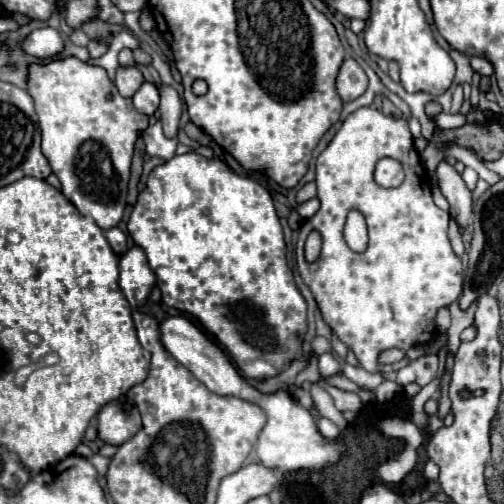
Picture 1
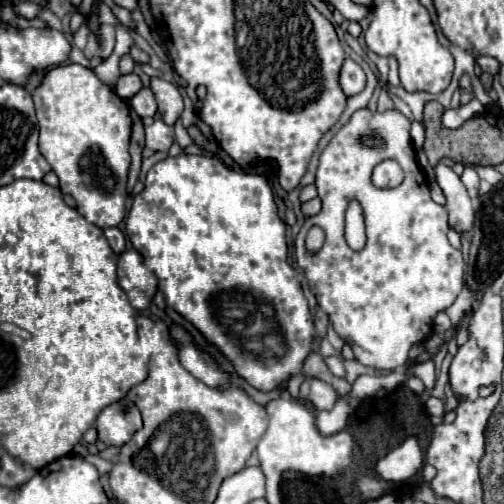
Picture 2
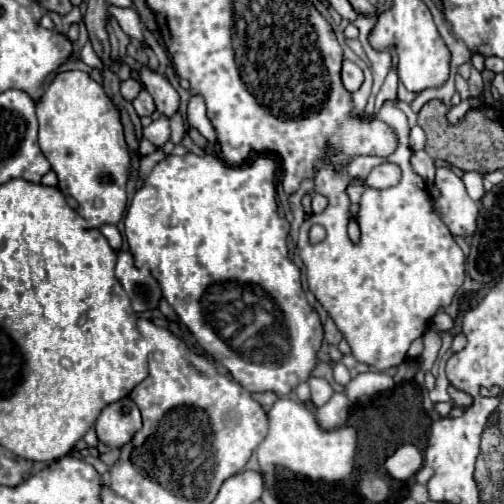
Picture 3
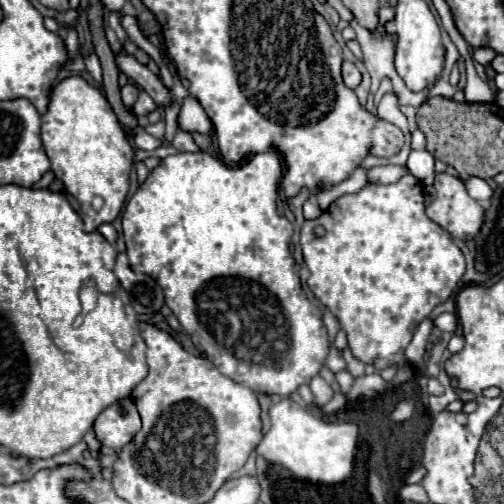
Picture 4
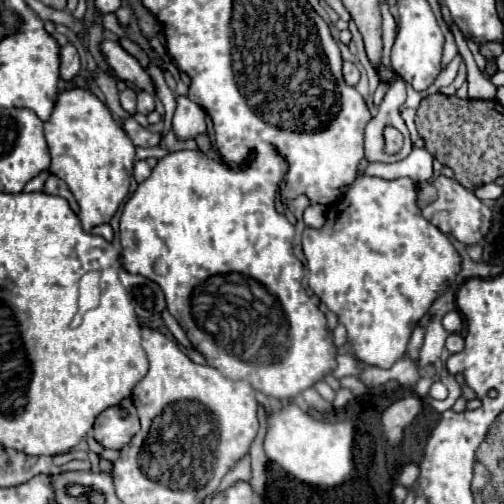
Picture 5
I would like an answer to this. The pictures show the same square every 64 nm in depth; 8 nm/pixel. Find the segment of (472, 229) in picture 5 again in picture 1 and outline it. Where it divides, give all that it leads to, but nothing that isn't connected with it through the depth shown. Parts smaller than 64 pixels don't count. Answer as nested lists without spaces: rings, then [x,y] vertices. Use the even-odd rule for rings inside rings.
[[[440,162],[436,168],[436,178],[442,194],[450,204],[450,216],[460,228],[466,228],[472,216],[472,194],[466,188],[462,176],[448,162]]]

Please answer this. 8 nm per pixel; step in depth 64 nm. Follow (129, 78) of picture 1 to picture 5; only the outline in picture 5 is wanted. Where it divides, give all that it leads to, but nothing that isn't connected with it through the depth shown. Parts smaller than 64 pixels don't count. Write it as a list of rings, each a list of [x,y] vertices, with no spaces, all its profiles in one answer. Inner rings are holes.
[[[130,88],[120,92],[120,104],[128,114],[136,114],[136,92]]]

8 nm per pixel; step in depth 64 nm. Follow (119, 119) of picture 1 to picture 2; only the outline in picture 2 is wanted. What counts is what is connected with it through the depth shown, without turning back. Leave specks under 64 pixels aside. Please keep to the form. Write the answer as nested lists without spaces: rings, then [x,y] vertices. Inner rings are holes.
[[[78,64],[52,68],[44,76],[42,84],[32,92],[32,98],[40,124],[40,152],[56,172],[62,194],[70,194],[78,204],[76,210],[98,228],[118,226],[126,216],[126,178],[130,168],[128,144],[132,120],[126,104],[108,84],[100,82],[92,70]]]

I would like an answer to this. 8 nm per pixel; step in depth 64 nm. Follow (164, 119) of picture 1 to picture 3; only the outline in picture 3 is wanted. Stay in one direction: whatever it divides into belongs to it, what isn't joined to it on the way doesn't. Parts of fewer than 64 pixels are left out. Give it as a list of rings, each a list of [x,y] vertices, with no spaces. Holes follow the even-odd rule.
[[[142,66],[138,70],[138,76],[140,76],[140,82],[142,86],[150,92],[150,96],[154,98],[156,102],[156,110],[164,116],[172,116],[176,110],[178,110],[178,104],[180,104],[180,98],[178,98],[178,92],[172,88],[172,84],[158,72],[152,72],[148,70],[146,66]]]

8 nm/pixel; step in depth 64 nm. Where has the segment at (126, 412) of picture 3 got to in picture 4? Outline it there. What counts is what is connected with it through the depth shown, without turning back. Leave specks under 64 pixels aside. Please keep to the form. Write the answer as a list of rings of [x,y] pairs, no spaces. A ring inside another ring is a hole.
[[[124,398],[108,406],[94,422],[94,432],[100,444],[120,450],[140,430],[140,416],[132,398]]]

